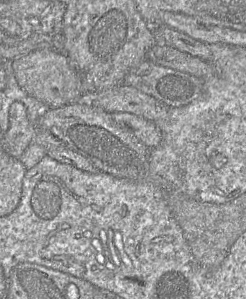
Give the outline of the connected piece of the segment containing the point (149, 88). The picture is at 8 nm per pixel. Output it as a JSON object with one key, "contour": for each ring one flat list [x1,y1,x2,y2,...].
{"contour":[[148,60,130,70,122,85,134,87,169,107,185,106,204,91,204,80]]}

